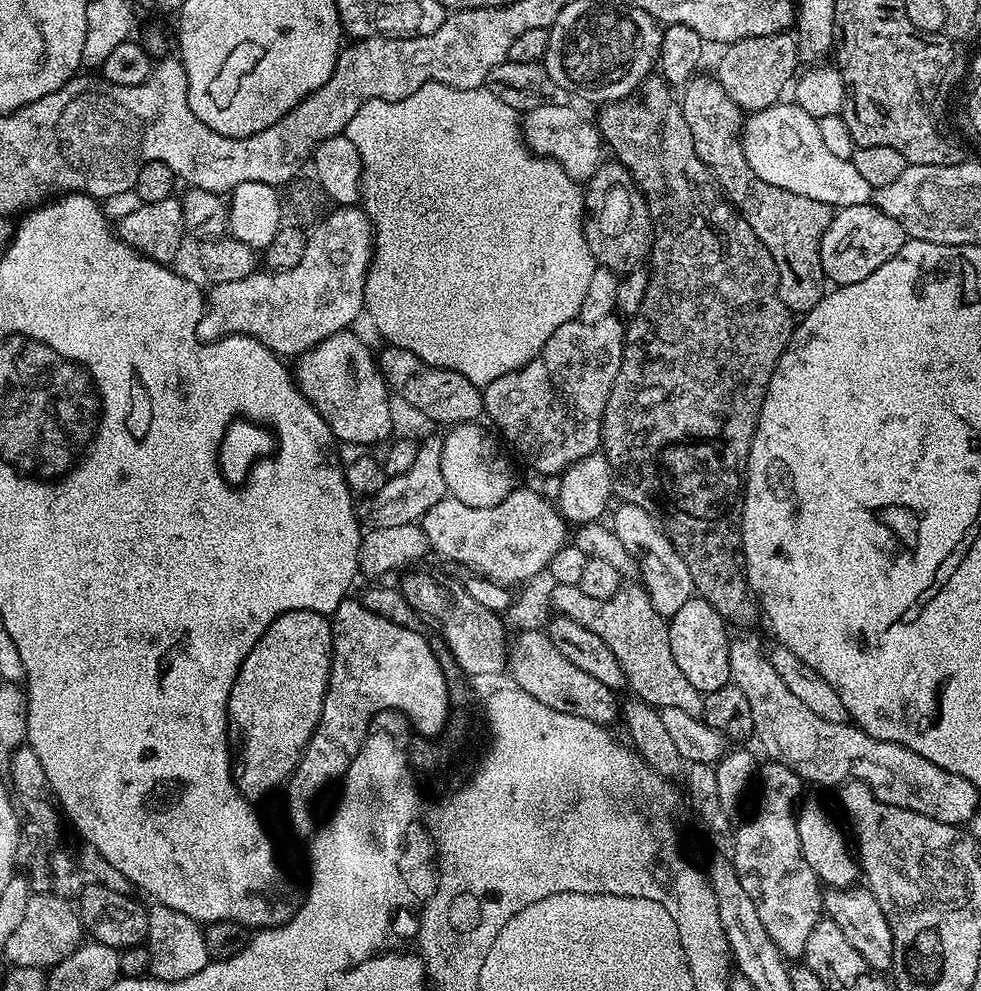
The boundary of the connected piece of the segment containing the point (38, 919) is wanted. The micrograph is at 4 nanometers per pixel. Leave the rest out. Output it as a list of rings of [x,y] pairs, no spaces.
[[[34,894],[30,902],[26,902],[26,914],[22,917],[22,923],[18,930],[14,930],[14,934],[10,934],[10,942],[6,942],[6,950],[2,954],[9,965],[51,970],[58,962],[62,962],[62,958],[74,954],[85,939],[84,921],[73,901],[55,894],[47,895]]]

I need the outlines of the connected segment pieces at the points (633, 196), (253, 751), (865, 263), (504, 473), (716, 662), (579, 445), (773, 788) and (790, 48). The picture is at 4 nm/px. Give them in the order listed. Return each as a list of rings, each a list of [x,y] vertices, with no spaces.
[[[618,162],[601,163],[600,169],[586,182],[584,193],[584,237],[590,248],[592,259],[601,268],[609,268],[617,274],[627,274],[633,268],[643,265],[652,251],[652,219],[643,194],[632,181],[632,175]]]
[[[290,610],[274,622],[258,638],[258,642],[246,654],[240,672],[228,699],[228,719],[231,727],[240,735],[240,753],[234,756],[236,789],[245,798],[259,802],[276,787],[287,785],[288,777],[298,766],[302,754],[308,749],[314,730],[320,721],[324,699],[328,693],[328,679],[332,677],[332,625],[323,612],[314,610]]]
[[[875,203],[841,208],[833,215],[826,234],[822,234],[820,261],[824,275],[836,286],[862,282],[862,278],[874,274],[882,262],[894,258],[894,254],[902,250],[905,239],[906,233],[901,224]]]
[[[478,422],[453,425],[447,432],[443,437],[442,476],[453,499],[481,509],[496,506],[515,491],[518,481],[512,462],[495,433],[490,434]]]
[[[693,595],[692,599],[686,601],[686,603],[681,606],[681,608],[678,610],[678,614],[674,614],[668,620],[670,650],[674,653],[674,662],[678,662],[678,670],[682,670],[682,675],[685,676],[685,678],[687,678],[688,681],[694,685],[694,690],[698,690],[699,692],[707,694],[709,692],[722,689],[731,681],[732,675],[730,674],[730,646],[732,645],[732,640],[730,639],[730,635],[728,636],[728,631],[730,631],[729,625],[722,618],[722,614],[719,612],[719,610],[714,606],[710,606],[710,602],[706,602],[698,595]]]
[[[616,314],[596,323],[582,323],[579,318],[563,323],[526,366],[504,374],[483,387],[487,419],[494,422],[499,428],[494,427],[499,435],[518,450],[534,471],[546,476],[561,475],[574,461],[592,455],[601,447],[604,411],[614,378],[618,378],[618,366],[622,366],[625,331],[625,321]]]
[[[768,762],[765,765],[764,773],[762,768],[758,776],[764,791],[760,805],[752,820],[737,830],[730,859],[743,888],[754,898],[754,910],[758,910],[758,918],[766,926],[766,934],[770,934],[774,946],[789,961],[799,961],[806,950],[810,930],[822,919],[822,885],[814,870],[810,870],[798,842],[796,803],[801,799],[800,775],[785,764]]]
[[[785,30],[769,36],[748,36],[727,45],[720,56],[720,65],[714,69],[722,90],[730,94],[730,98],[745,113],[760,112],[777,103],[784,92],[784,87],[793,83],[797,75],[798,57],[796,54],[796,37],[791,31]]]

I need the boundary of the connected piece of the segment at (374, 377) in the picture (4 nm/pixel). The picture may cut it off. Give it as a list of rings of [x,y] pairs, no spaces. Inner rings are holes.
[[[352,330],[339,332],[318,342],[318,346],[309,352],[303,352],[295,361],[294,379],[300,393],[312,403],[314,410],[318,410],[337,441],[383,445],[393,435],[390,420],[392,396],[374,352],[354,333]]]

